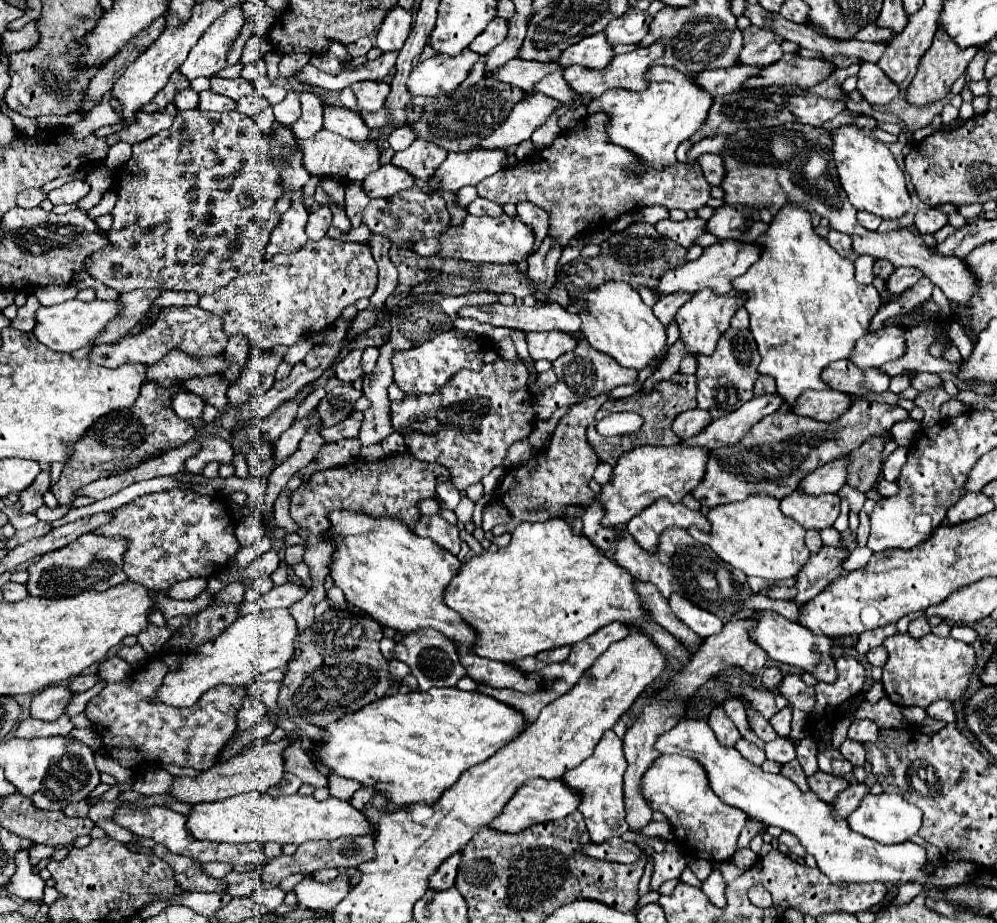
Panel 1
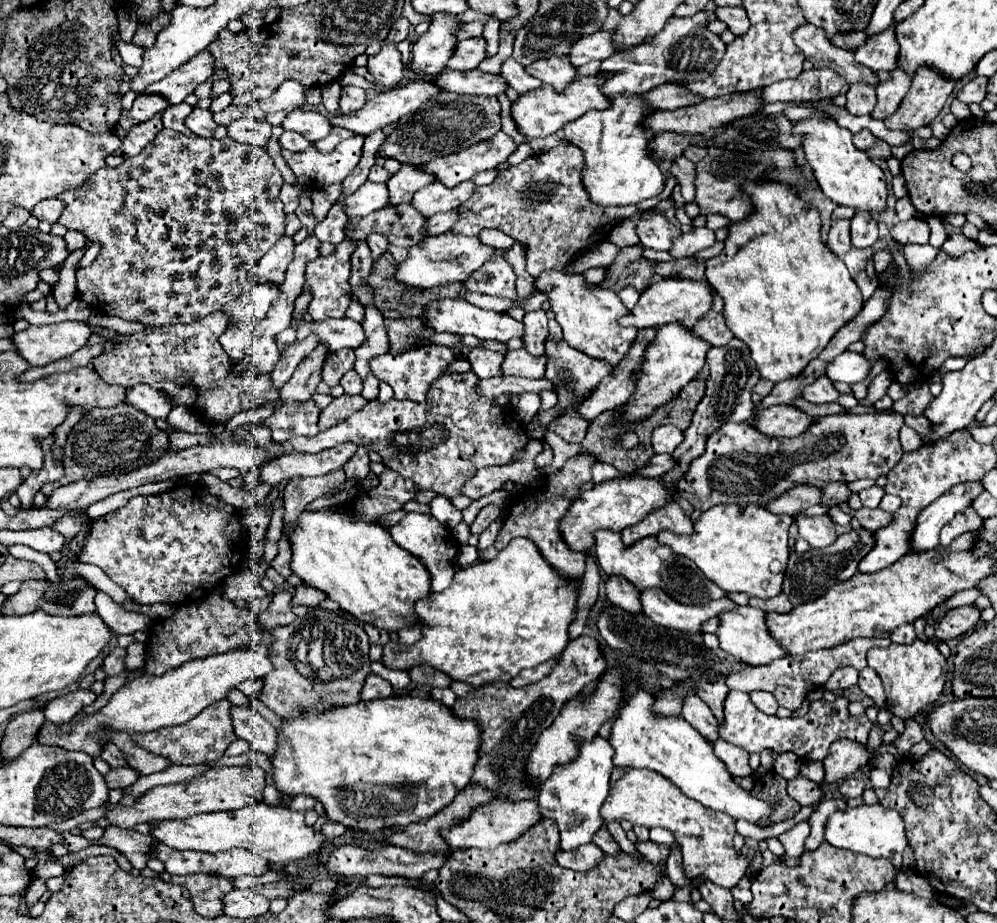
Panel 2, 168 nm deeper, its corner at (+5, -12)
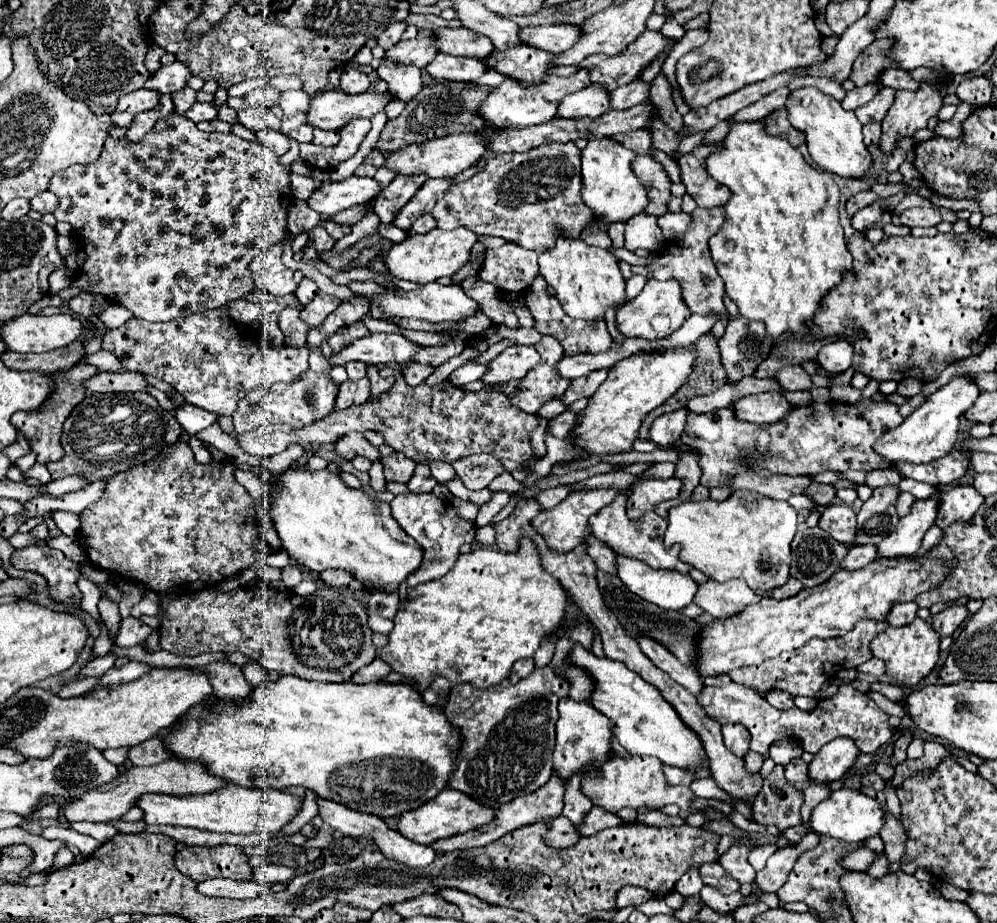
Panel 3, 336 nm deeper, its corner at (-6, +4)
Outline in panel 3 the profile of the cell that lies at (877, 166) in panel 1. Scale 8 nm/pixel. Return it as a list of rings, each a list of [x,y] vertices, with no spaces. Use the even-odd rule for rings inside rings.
[[[799,88],[791,90],[785,102],[785,110],[789,114],[791,126],[805,134],[809,154],[819,168],[841,178],[857,178],[871,168],[871,154],[863,144],[861,124],[855,112],[841,108],[839,100],[835,100],[833,96],[823,96],[823,92],[819,92],[817,88]]]

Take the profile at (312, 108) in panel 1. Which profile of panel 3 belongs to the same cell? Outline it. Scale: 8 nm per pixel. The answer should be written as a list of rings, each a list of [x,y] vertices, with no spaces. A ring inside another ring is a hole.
[[[303,124],[303,128],[291,130],[291,132],[289,132],[289,138],[297,140],[299,144],[301,144],[301,142],[311,142],[311,140],[313,140],[313,130],[311,130],[311,126],[305,126],[305,124]]]

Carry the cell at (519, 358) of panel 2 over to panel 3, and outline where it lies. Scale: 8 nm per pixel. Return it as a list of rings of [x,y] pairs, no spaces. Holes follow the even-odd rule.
[[[509,346],[505,348],[491,364],[481,382],[485,386],[507,384],[511,380],[521,380],[535,364],[539,362],[539,354],[533,346]]]

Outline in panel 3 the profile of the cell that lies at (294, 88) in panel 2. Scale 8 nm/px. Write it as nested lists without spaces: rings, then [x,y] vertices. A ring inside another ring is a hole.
[[[265,86],[265,88],[257,88],[249,94],[245,94],[243,98],[229,98],[227,106],[233,110],[243,110],[243,108],[257,108],[257,106],[265,106],[271,108],[279,98],[279,92]]]

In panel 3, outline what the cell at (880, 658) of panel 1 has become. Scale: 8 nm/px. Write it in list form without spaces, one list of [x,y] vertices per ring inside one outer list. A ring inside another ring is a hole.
[[[871,658],[871,660],[867,660],[865,664],[861,664],[857,670],[863,672],[863,674],[871,674],[871,676],[875,676],[875,678],[881,678],[881,676],[885,674],[885,664],[883,664],[883,660],[879,660],[879,658]]]

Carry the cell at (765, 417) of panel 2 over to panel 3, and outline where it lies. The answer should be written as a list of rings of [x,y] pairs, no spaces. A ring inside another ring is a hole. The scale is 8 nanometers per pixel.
[[[761,392],[745,396],[733,404],[733,412],[743,422],[771,424],[781,420],[793,406],[779,392]]]

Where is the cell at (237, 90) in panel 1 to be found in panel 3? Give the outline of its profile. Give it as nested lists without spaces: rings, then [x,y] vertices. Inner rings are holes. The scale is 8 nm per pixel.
[[[247,108],[247,110],[237,112],[237,116],[239,116],[239,122],[251,132],[261,132],[263,128],[281,132],[281,126],[279,126],[281,120],[275,118],[269,108]]]

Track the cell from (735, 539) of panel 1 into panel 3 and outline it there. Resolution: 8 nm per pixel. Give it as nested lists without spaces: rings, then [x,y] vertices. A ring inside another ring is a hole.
[[[739,490],[723,502],[709,498],[675,506],[669,510],[667,522],[665,548],[669,550],[673,544],[679,544],[679,558],[715,582],[741,578],[751,590],[767,592],[783,586],[789,578],[789,544],[797,532],[797,510],[787,502]]]

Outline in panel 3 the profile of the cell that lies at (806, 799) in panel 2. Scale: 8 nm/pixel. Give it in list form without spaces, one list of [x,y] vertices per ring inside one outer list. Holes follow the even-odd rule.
[[[801,758],[791,760],[791,762],[785,766],[785,778],[787,778],[791,784],[803,784],[803,782],[807,782],[807,764],[805,764]]]

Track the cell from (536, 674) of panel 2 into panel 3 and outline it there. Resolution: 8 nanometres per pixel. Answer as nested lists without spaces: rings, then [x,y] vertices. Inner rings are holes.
[[[527,658],[527,660],[517,660],[517,662],[511,666],[511,676],[507,676],[507,680],[509,680],[511,684],[515,684],[515,682],[519,682],[521,678],[529,676],[531,672],[533,672],[533,660],[531,660],[531,658]]]

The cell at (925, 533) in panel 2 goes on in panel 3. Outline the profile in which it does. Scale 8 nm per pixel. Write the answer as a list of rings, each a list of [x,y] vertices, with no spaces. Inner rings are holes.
[[[939,492],[929,500],[917,500],[907,516],[903,516],[897,524],[897,528],[883,538],[877,548],[877,558],[907,558],[911,556],[919,546],[927,532],[927,528],[935,526],[937,516],[937,500]]]

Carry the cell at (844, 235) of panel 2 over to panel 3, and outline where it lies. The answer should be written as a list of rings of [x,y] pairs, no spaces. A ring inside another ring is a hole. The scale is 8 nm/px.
[[[871,190],[855,194],[855,196],[847,202],[847,212],[849,212],[849,216],[853,216],[857,210],[861,210],[861,208],[865,208],[865,206],[873,204],[875,200],[879,200],[879,196],[877,196],[875,192],[871,192]]]

